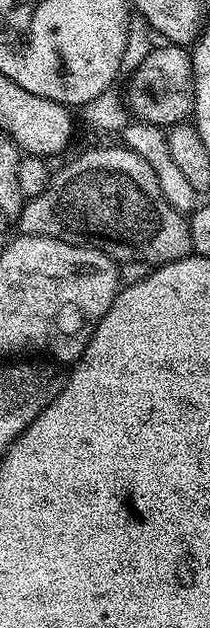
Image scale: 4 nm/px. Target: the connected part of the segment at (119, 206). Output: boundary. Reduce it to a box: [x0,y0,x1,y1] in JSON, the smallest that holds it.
[17,146,193,266]

